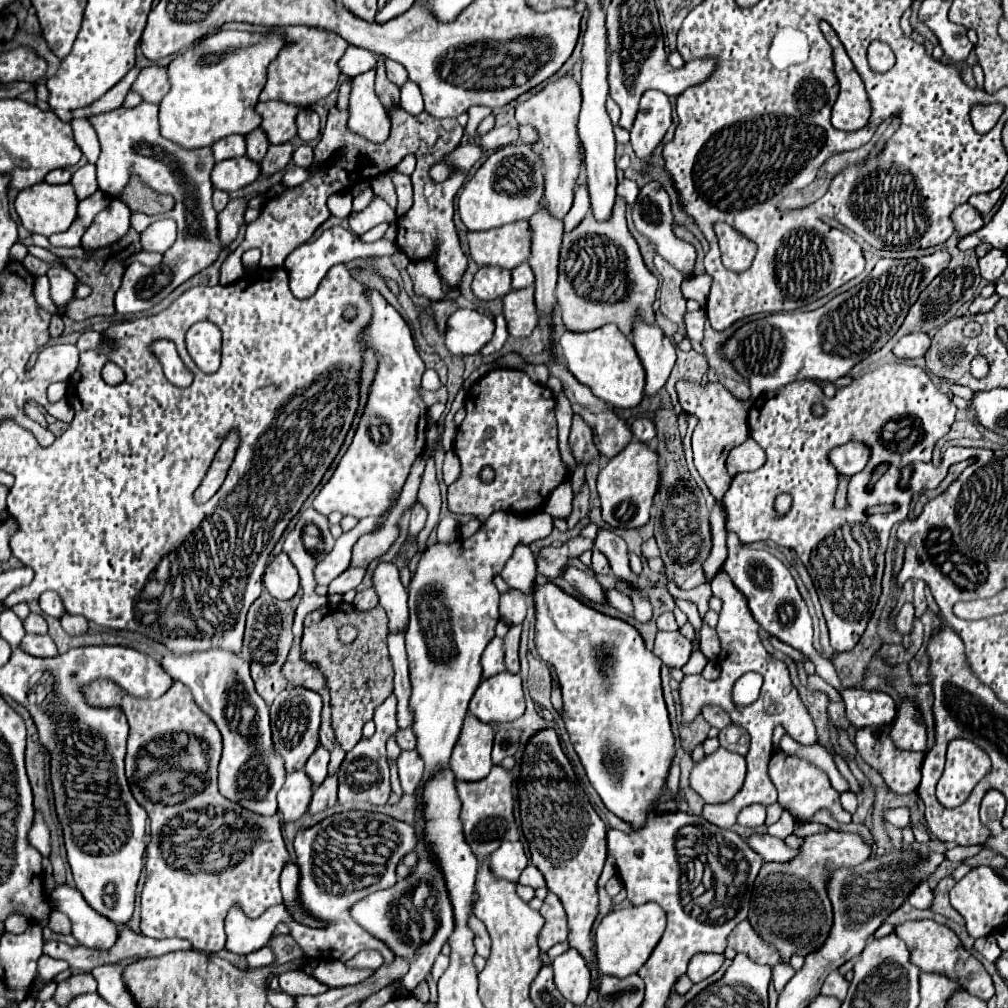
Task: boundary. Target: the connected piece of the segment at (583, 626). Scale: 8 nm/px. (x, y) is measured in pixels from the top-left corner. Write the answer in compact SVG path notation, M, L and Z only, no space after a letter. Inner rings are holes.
M552 583L536 585L532 601L536 607L536 649L556 669L562 687L562 719L586 775L608 811L630 823L632 829L642 829L646 817L656 809L654 805L676 755L660 685L662 661L644 647L640 633L632 625L594 611Z

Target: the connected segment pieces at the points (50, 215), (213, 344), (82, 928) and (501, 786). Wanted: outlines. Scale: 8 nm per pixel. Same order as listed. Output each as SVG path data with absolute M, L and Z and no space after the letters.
M46 181L36 183L24 191L20 191L20 195L16 197L16 213L22 221L22 225L30 231L30 233L40 233L40 235L54 235L60 231L66 231L72 221L76 219L76 207L78 207L78 197L74 193L74 187L70 183L64 185L50 185Z
M209 321L194 324L186 333L189 355L204 373L214 373L220 367L222 335Z
M58 885L56 891L50 895L54 901L54 909L62 911L72 921L72 935L80 941L80 945L90 949L110 949L118 939L118 925L110 919L94 913L90 905L86 905L82 893L68 885Z
M494 765L490 775L486 779L476 781L476 783L456 781L456 789L458 789L460 801L462 801L460 819L464 825L464 837L480 863L484 859L488 859L490 853L494 853L494 849L498 849L504 841L518 841L520 839L520 831L516 825L516 819L514 819L516 799L512 793L512 785L514 785L512 773L500 765Z

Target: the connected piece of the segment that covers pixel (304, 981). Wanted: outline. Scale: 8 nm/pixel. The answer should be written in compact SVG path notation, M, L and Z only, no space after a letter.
M286 971L278 975L280 981L280 991L298 997L298 995L320 995L326 993L328 987L316 981L314 977L306 975L304 971Z

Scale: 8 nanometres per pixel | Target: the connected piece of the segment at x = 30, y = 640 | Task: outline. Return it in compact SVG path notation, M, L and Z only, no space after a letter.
M26 634L20 644L20 648L32 657L54 657L58 655L54 641L45 635Z

